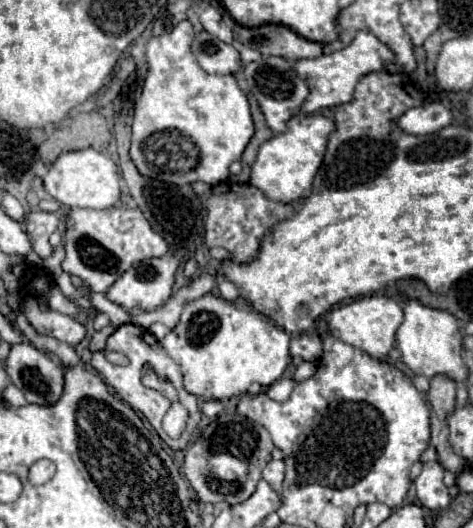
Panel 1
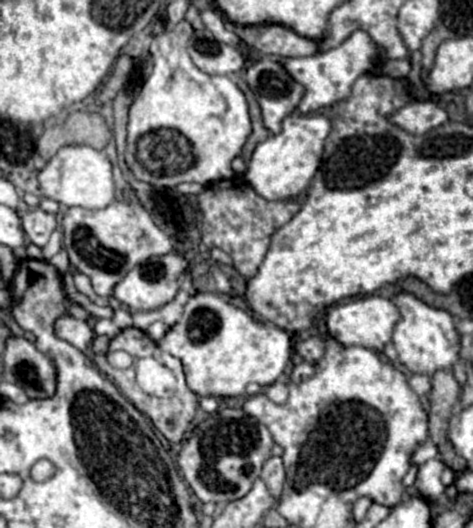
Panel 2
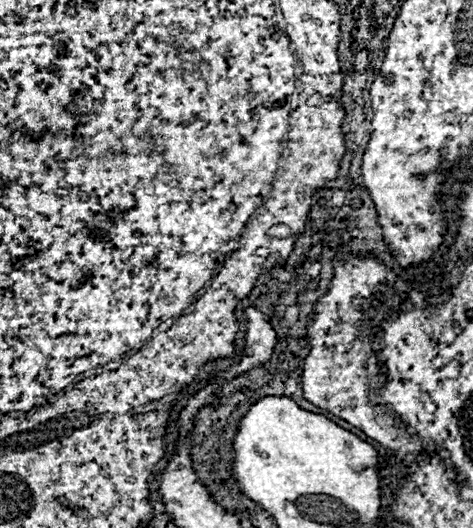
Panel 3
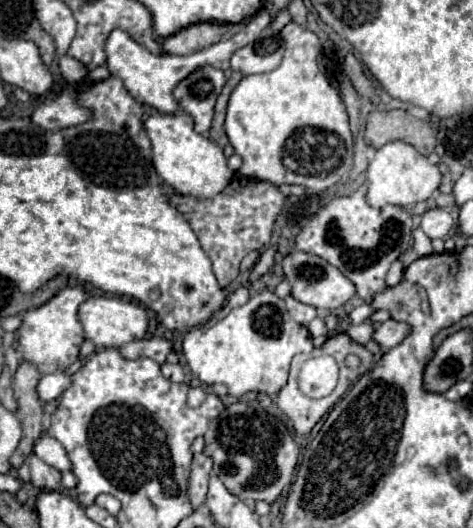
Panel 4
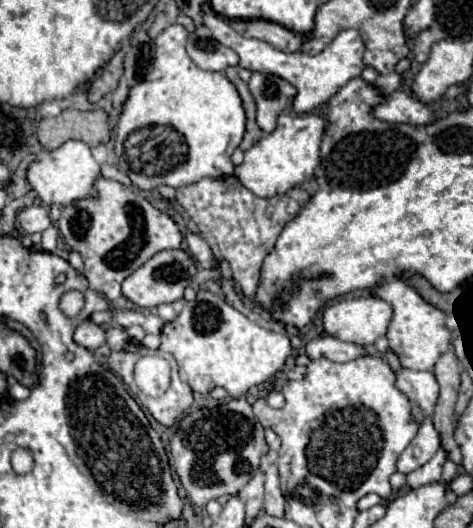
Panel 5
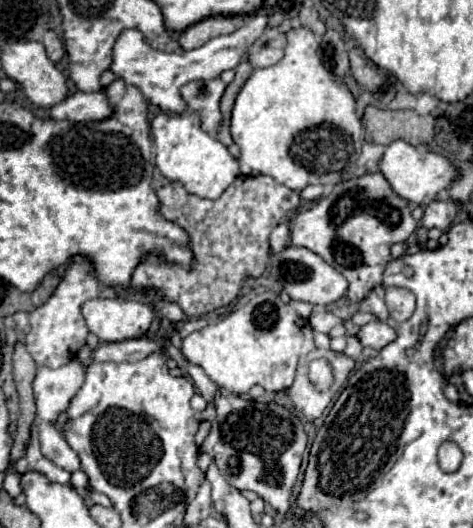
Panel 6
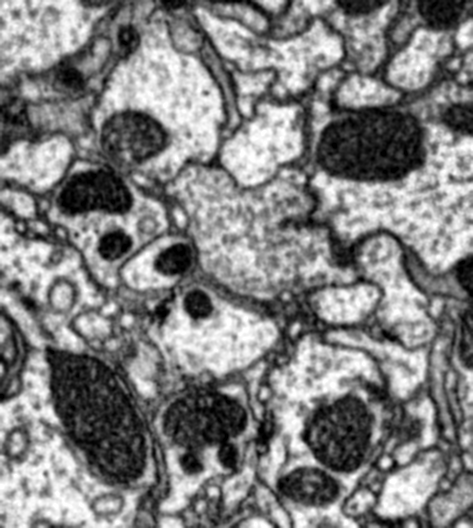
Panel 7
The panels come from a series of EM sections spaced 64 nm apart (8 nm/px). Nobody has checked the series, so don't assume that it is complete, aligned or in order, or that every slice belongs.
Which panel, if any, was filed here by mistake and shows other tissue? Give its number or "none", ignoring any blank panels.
3

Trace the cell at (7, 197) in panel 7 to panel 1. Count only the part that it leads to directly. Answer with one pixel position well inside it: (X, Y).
(39, 225)

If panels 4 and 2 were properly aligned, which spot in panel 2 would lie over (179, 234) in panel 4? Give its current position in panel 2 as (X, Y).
(293, 234)

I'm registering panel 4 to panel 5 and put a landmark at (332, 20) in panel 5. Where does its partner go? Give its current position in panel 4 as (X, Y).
(140, 20)

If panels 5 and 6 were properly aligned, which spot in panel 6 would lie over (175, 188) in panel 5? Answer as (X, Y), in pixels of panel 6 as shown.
(297, 188)

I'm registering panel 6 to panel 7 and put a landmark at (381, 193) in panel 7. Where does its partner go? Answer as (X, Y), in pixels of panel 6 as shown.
(79, 208)

